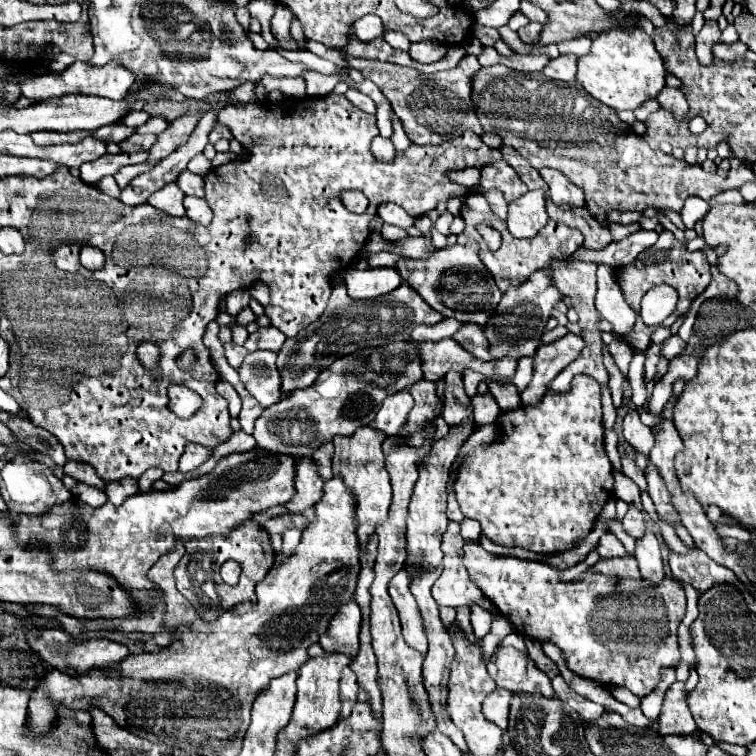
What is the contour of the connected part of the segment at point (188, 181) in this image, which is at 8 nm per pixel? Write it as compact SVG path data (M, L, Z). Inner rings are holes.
M181 171L179 179L175 181L179 185L179 189L185 193L185 195L195 195L195 197L205 197L205 189L203 189L203 177L201 175L195 175L191 171Z

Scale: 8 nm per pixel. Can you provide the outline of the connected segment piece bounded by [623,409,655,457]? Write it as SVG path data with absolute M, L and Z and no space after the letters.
M629 409L629 413L625 415L625 419L623 419L623 435L625 435L627 443L635 451L643 453L645 457L649 455L649 451L651 451L651 447L655 443L651 427L647 427L647 425L641 423L637 409Z

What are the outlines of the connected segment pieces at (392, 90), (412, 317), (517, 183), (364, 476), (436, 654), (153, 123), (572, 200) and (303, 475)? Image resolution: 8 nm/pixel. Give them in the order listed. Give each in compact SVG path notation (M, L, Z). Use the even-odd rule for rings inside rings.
M465 55L455 69L441 71L437 75L423 75L409 67L385 65L381 61L355 57L349 57L349 65L369 77L383 91L383 95L391 101L395 115L401 119L407 137L415 145L433 145L435 141L447 141L451 137L459 137L467 129L481 131L471 103L471 77L481 69L475 55Z
M337 283L333 287L327 311L299 335L291 337L291 341L287 341L285 347L277 353L277 367L281 373L281 399L291 395L295 389L309 387L319 377L319 371L329 367L335 359L351 355L357 349L381 347L387 343L411 339L411 331L417 325L433 325L441 319L443 315L439 315L433 307L427 307L423 297L417 291L411 291L407 283L401 283L395 291L385 295L385 299L373 301L355 301L347 295L345 283Z
M491 161L481 169L479 185L481 189L499 189L507 201L513 201L527 193L527 185L519 179L517 171L505 161Z
M359 427L359 431L355 431L355 435L333 439L333 443L335 443L333 475L339 475L355 497L357 539L359 539L359 549L361 551L367 551L367 543L369 543L371 535L375 533L377 525L383 523L383 519L387 519L391 499L393 499L391 485L389 485L389 475L385 471L385 457L381 453L383 439L385 439L385 433L375 431L371 427Z
M437 567L435 571L421 571L413 581L411 581L411 593L421 609L421 617L423 617L423 623L425 623L425 631L427 631L427 637L429 637L429 651L423 659L423 685L425 685L425 691L429 695L429 703L431 703L431 711L435 715L435 721L437 721L437 727L465 753L469 755L469 749L467 749L467 743L461 735L461 731L451 723L449 715L447 715L447 683L449 683L449 673L451 673L451 663L453 663L453 657L455 657L455 649L453 649L453 643L451 639L447 637L447 631L441 623L441 617L439 617L439 607L431 595L431 585L435 583L435 579L439 577L441 573L441 567Z
M151 117L147 123L143 123L143 125L139 125L135 131L137 133L159 133L159 131L163 131L167 127L167 121L165 119L161 119L161 117Z
M543 167L539 169L539 173L549 185L549 198L553 203L579 205L579 207L585 205L583 191L577 185L573 185L565 175L561 175L561 171Z
M299 457L295 461L295 495L285 507L291 513L301 513L323 497L325 479L319 475L319 467L313 459Z

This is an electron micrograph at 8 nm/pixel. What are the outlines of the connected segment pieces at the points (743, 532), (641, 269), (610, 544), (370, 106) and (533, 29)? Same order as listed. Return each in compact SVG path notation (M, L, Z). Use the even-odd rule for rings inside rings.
M719 524L716 526L717 532L721 537L733 537L741 543L746 543L751 540L751 533L748 529L737 524Z
M663 231L655 245L651 245L640 253L635 259L635 263L617 269L615 277L617 277L619 287L625 293L627 303L635 311L639 311L641 297L649 291L649 287L659 285L659 283L667 283L667 285L675 287L677 293L679 293L679 305L677 305L677 315L679 315L679 313L687 311L687 307L693 303L693 299L697 295L701 295L705 291L705 287L709 285L709 281L711 281L711 263L707 261L703 251L691 253L691 251L687 251L687 247L683 243L679 243L673 237L671 231Z
M605 533L599 539L599 555L601 559L609 559L609 557L623 557L625 555L625 547L623 543L613 535L613 533Z
M349 89L345 93L345 96L357 108L367 113L376 113L376 105L374 101L370 97L362 94L361 92Z
M531 21L529 25L521 27L517 33L519 33L519 37L521 37L525 43L533 43L533 39L539 39L541 29L543 29L543 25L539 25L539 23L533 23L533 21Z

